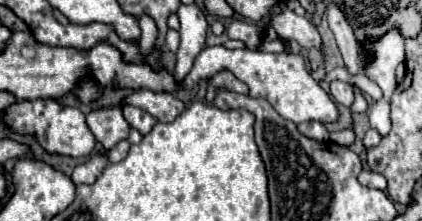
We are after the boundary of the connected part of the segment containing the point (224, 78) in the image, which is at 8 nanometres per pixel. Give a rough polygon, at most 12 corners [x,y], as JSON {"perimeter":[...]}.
{"perimeter":[[220,71],[210,79],[208,103],[218,89],[248,93],[248,87],[230,71]]}

